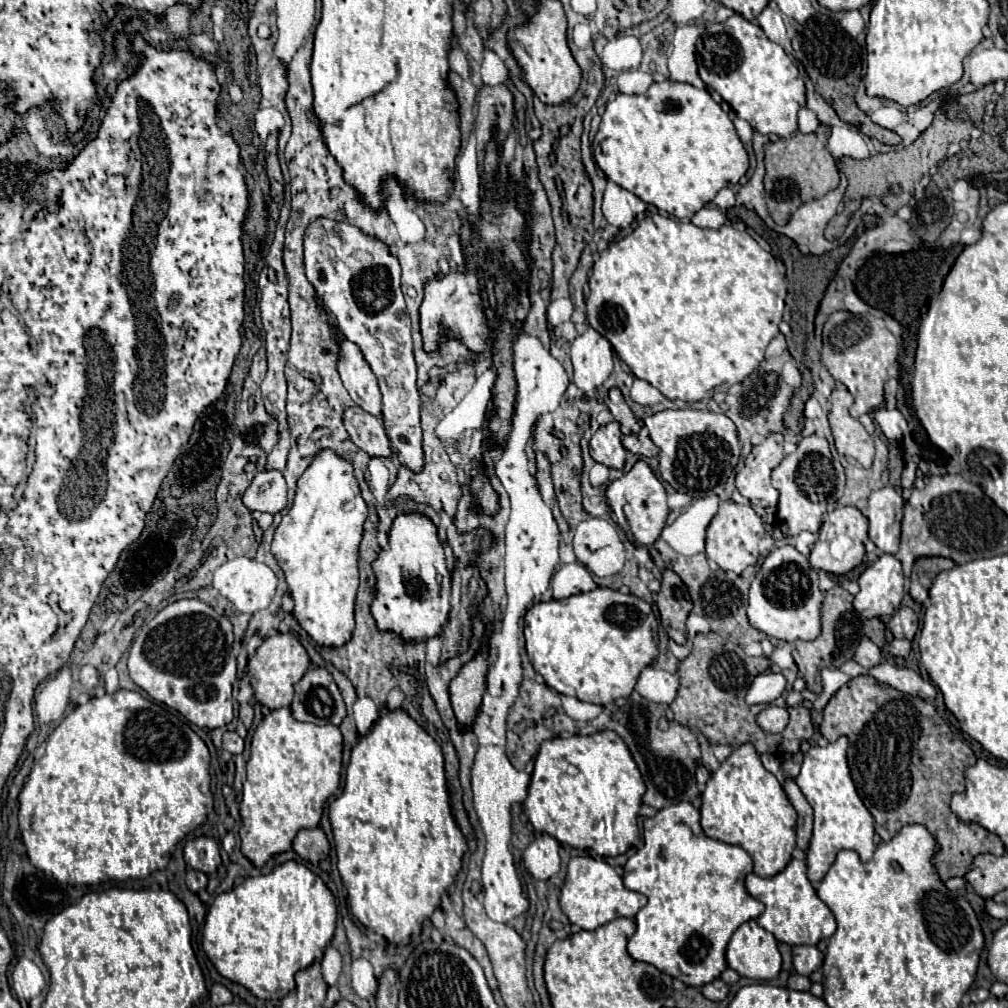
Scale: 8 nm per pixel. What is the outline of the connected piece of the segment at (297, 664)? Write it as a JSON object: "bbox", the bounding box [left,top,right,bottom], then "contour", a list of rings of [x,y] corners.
{"bbox":[249,632,311,710],"contour":[[[291,632],[265,638],[263,644],[253,654],[253,658],[249,660],[249,678],[251,678],[251,686],[255,690],[257,702],[267,706],[269,710],[287,708],[293,700],[293,686],[301,680],[301,676],[305,674],[305,670],[309,666],[311,666],[311,662],[309,662],[305,648]]]}

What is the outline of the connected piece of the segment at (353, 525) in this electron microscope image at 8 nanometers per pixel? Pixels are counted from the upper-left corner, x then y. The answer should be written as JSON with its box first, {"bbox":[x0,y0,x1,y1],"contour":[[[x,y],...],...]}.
{"bbox":[271,450,367,648],"contour":[[[323,450],[313,458],[297,482],[295,494],[307,494],[315,504],[309,506],[309,500],[297,500],[295,496],[291,510],[275,530],[271,552],[289,584],[289,594],[295,602],[293,616],[299,626],[319,646],[341,648],[351,640],[355,628],[353,604],[359,586],[357,544],[363,534],[367,504],[361,498],[351,464],[331,454],[331,450]]]}

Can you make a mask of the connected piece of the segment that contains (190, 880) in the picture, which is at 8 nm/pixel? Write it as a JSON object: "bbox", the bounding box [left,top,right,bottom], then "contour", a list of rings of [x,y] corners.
{"bbox":[185,868,207,892],"contour":[[[189,868],[189,870],[187,870],[187,876],[185,876],[185,884],[189,886],[191,892],[197,892],[199,888],[205,888],[205,886],[207,886],[207,874]]]}

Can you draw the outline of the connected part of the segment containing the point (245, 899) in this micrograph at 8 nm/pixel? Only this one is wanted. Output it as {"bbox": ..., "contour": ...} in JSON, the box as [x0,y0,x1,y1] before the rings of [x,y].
{"bbox":[203,862,337,1000],"contour":[[[285,862],[267,876],[247,878],[231,892],[223,892],[209,908],[203,928],[203,948],[221,976],[245,986],[263,1000],[281,1000],[295,988],[295,974],[321,962],[335,932],[337,906],[331,890],[307,866]]]}

